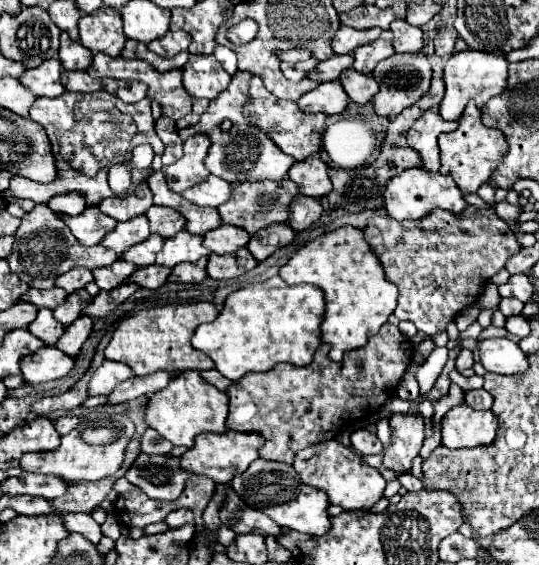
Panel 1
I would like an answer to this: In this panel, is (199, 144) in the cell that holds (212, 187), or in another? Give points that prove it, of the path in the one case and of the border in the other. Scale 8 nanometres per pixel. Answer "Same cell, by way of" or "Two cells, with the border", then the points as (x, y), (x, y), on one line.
Two cells, with the border (182, 193), (187, 189), (195, 185), (199, 185), (201, 182), (207, 180), (210, 173)

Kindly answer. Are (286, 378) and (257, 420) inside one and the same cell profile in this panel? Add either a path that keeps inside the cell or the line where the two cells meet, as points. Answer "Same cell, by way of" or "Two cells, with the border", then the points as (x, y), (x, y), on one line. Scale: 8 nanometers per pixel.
Same cell, by way of (274, 401)

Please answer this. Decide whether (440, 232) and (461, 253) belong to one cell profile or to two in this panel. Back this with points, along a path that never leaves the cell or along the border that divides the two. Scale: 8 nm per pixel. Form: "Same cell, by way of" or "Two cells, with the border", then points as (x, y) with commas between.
Same cell, by way of (455, 240)

